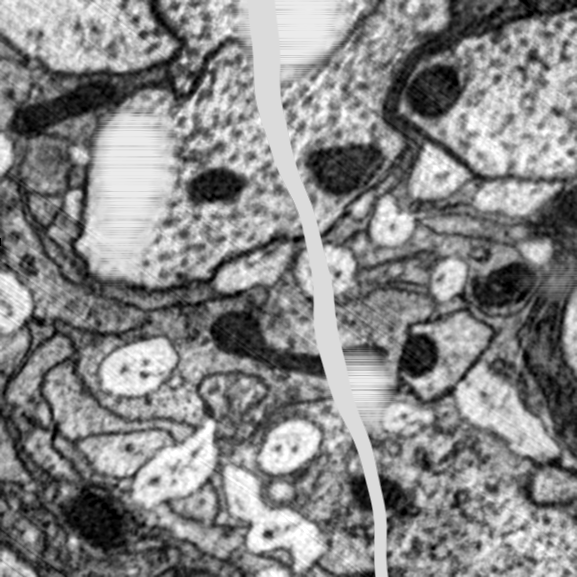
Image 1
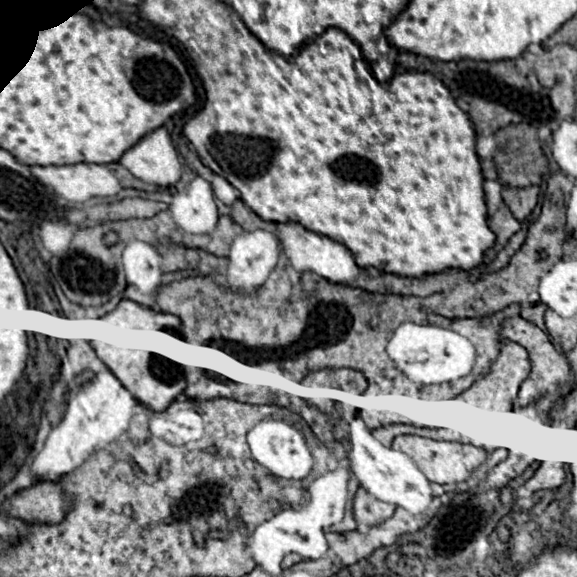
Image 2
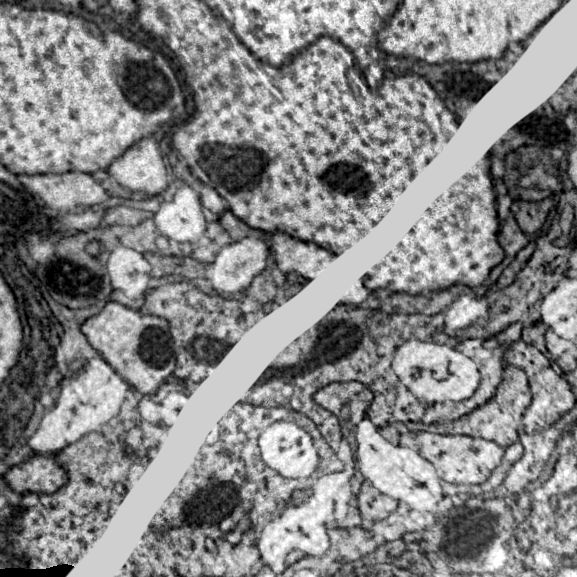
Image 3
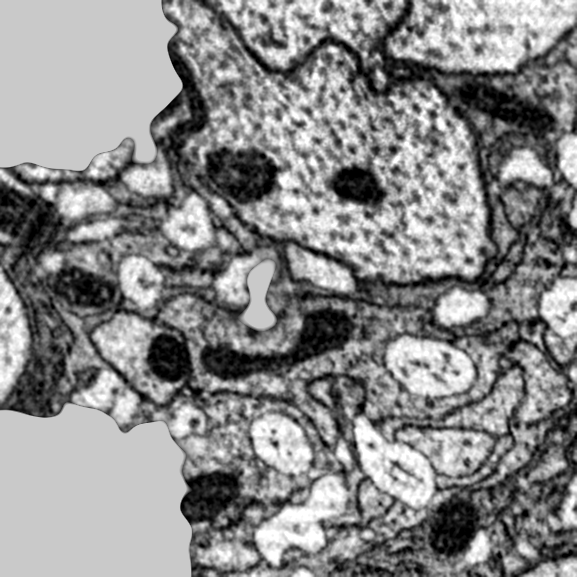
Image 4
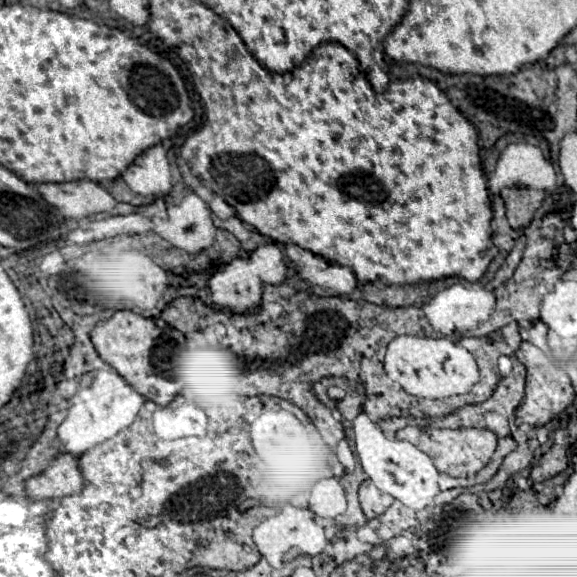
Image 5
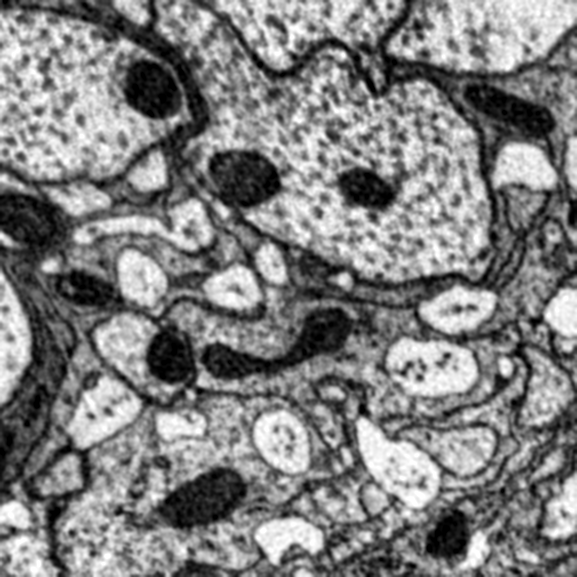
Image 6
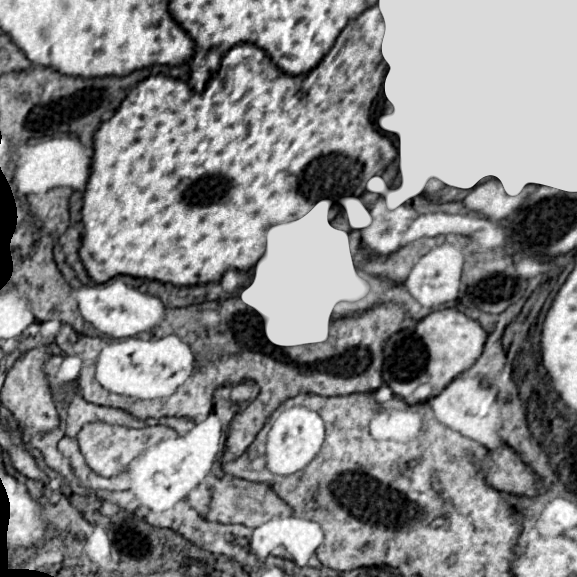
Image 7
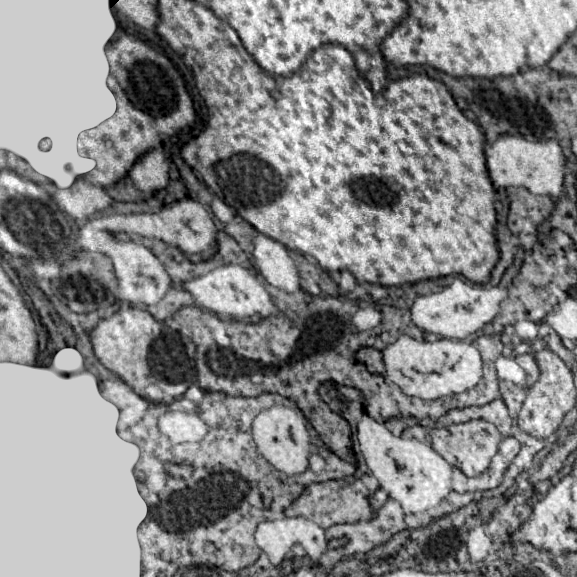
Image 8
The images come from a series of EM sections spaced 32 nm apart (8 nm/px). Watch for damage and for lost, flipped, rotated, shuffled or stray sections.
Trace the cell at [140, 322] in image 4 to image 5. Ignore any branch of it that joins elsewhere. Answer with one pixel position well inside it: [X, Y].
[147, 356]

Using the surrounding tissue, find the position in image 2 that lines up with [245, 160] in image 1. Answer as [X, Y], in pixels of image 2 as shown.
[324, 143]

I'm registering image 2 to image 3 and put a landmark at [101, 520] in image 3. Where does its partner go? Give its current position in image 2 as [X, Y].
[111, 544]

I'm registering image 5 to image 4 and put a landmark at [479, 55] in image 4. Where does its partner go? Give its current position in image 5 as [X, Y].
[479, 55]

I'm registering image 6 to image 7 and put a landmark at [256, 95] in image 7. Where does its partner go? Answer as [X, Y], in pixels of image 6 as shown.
[320, 95]

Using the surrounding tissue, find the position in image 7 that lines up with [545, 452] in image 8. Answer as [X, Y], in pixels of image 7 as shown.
[31, 452]

